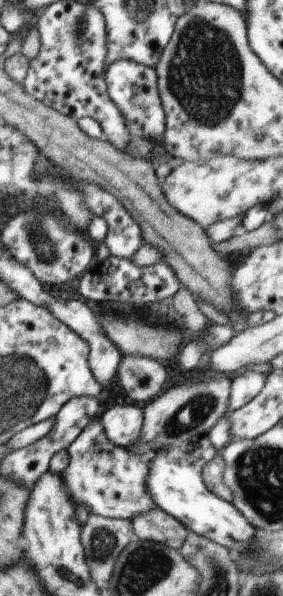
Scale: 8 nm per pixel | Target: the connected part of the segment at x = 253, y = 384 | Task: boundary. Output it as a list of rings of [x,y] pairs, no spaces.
[[[248,371],[234,375],[230,388],[229,411],[237,410],[251,402],[263,390],[266,375],[261,372]]]

